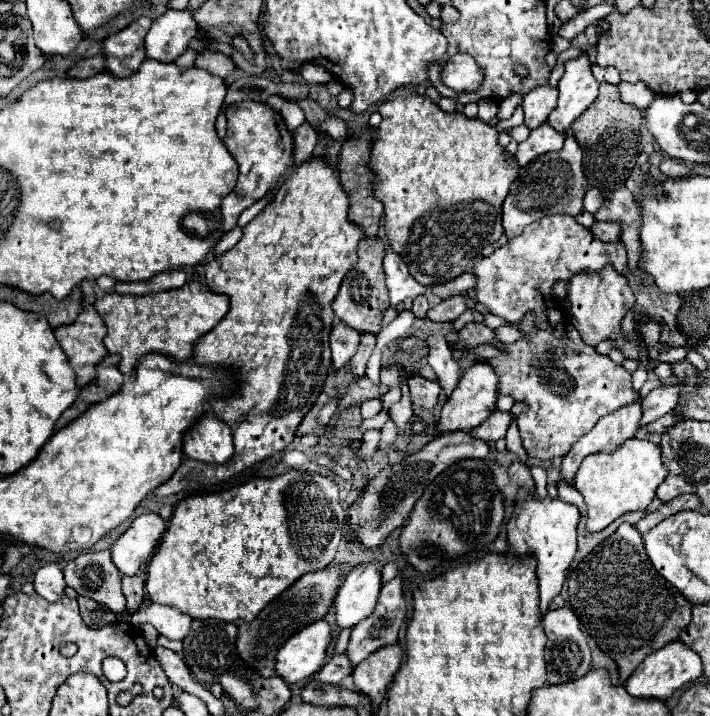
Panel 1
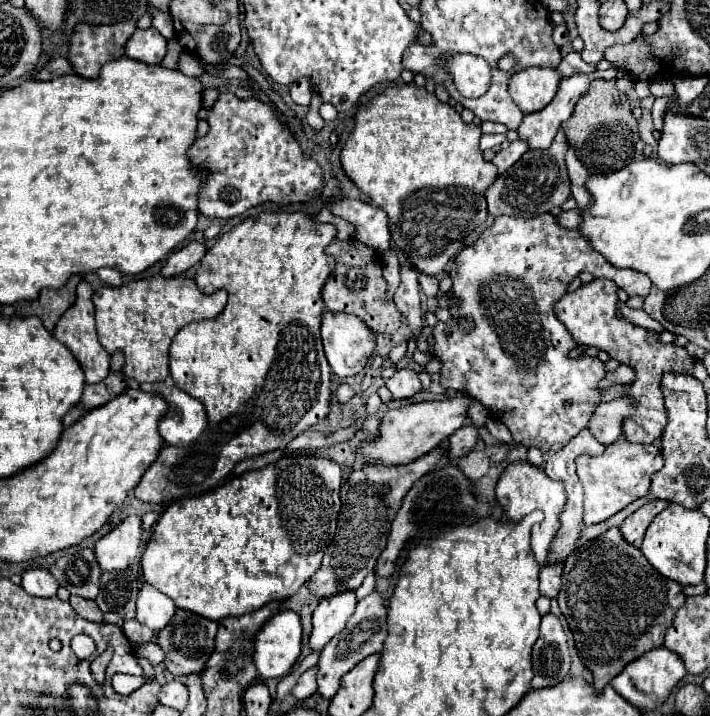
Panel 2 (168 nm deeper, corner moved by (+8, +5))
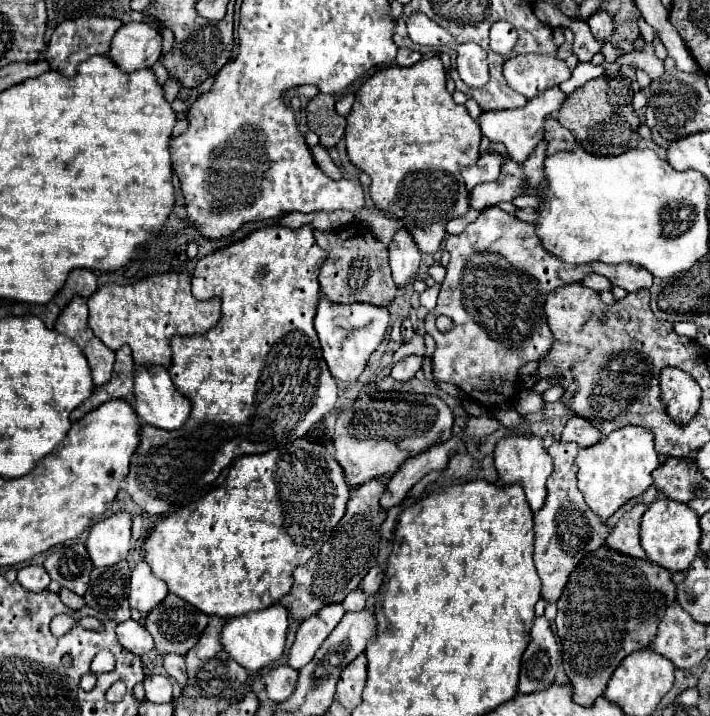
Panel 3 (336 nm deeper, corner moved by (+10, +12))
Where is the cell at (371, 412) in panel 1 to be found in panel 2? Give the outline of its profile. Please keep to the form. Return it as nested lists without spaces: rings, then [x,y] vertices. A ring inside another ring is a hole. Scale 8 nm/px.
[[[398,369],[388,379],[388,389],[392,393],[392,399],[408,399],[408,397],[414,397],[422,389],[422,383],[420,383],[416,371]]]

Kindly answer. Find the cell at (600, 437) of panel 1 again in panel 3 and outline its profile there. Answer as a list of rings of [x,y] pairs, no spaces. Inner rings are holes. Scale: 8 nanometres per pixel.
[[[554,442],[548,448],[548,454],[554,460],[552,476],[548,476],[548,496],[544,500],[544,508],[534,514],[534,530],[536,530],[536,550],[534,550],[534,564],[536,572],[542,582],[542,600],[544,602],[558,602],[562,596],[564,584],[572,574],[572,568],[584,560],[584,556],[596,552],[612,532],[604,520],[600,520],[584,502],[582,492],[576,486],[576,468],[574,456],[578,452],[576,444]]]

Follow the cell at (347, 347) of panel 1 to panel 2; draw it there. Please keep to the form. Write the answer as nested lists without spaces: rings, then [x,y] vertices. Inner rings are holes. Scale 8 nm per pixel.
[[[326,311],[322,317],[326,359],[338,377],[356,375],[374,349],[372,331],[354,315]]]

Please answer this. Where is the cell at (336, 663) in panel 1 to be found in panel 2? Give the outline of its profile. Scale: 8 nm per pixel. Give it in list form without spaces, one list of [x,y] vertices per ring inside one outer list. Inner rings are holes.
[[[310,667],[310,669],[306,669],[302,675],[300,675],[300,679],[298,679],[298,683],[296,683],[296,687],[292,689],[292,695],[296,697],[296,699],[306,699],[306,697],[310,697],[314,691],[316,691],[316,677],[318,677],[318,667]]]

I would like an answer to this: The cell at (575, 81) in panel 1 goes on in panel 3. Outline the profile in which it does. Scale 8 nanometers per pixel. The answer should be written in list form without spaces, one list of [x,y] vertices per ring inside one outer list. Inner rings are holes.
[[[550,88],[548,92],[542,92],[540,96],[528,100],[528,104],[524,108],[482,112],[480,118],[478,118],[482,136],[490,138],[490,142],[504,144],[508,156],[514,162],[524,162],[528,158],[528,154],[536,148],[536,144],[542,140],[542,134],[544,134],[544,116],[548,116],[550,112],[556,112],[564,104],[564,100],[566,100],[566,96],[562,94],[560,88]]]

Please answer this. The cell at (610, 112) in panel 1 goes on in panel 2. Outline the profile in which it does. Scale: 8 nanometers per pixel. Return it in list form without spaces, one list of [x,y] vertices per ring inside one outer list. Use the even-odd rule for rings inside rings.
[[[594,79],[586,95],[580,97],[576,109],[568,121],[562,123],[562,129],[574,145],[574,153],[578,155],[580,163],[588,167],[590,175],[608,175],[614,173],[630,163],[634,157],[634,145],[638,141],[638,123],[632,115],[630,101],[624,93],[620,93],[614,81]]]

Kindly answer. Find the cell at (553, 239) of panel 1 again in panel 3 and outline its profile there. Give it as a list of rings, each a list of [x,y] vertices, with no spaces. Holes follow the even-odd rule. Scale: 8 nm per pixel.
[[[496,206],[484,208],[478,220],[466,226],[462,234],[448,236],[446,250],[450,252],[450,262],[446,266],[448,274],[438,294],[438,306],[426,318],[426,332],[436,342],[436,352],[432,356],[434,378],[440,382],[454,384],[456,388],[464,390],[472,400],[484,404],[486,408],[490,408],[490,404],[500,406],[500,400],[512,400],[512,396],[518,392],[518,386],[516,386],[518,370],[530,360],[544,358],[544,354],[550,350],[552,332],[544,316],[544,302],[552,290],[566,286],[568,282],[582,282],[582,278],[590,272],[606,276],[612,284],[624,288],[626,292],[636,292],[652,286],[652,276],[648,274],[648,270],[632,262],[624,262],[618,266],[610,266],[602,262],[572,266],[572,264],[560,262],[558,258],[554,258],[544,250],[532,224],[520,222],[512,214]],[[438,314],[446,314],[452,320],[452,328],[448,332],[440,332],[436,328],[434,320]]]

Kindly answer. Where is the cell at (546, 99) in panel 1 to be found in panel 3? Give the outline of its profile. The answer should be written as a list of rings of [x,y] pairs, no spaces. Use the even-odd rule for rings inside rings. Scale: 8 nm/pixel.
[[[524,54],[504,62],[504,76],[512,90],[530,100],[540,92],[568,80],[570,68],[564,60],[554,56]]]

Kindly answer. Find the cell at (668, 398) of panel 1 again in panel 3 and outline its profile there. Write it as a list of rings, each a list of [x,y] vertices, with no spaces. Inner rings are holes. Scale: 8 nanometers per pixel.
[[[570,416],[560,440],[562,442],[574,442],[580,448],[588,448],[588,446],[598,444],[600,432],[588,420],[584,420],[580,416]]]

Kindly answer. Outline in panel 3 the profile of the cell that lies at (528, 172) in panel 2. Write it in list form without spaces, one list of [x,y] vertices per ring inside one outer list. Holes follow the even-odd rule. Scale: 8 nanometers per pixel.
[[[540,142],[538,148],[528,156],[526,162],[516,164],[514,160],[508,160],[502,166],[502,172],[498,176],[498,180],[494,182],[486,182],[486,184],[478,184],[472,194],[470,194],[470,208],[474,210],[484,210],[488,206],[494,206],[498,202],[510,202],[514,196],[520,194],[532,194],[532,190],[544,182],[544,154],[546,144]]]

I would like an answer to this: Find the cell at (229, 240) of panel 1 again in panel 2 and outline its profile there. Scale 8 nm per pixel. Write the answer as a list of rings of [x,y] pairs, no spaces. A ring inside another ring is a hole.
[[[192,241],[190,245],[182,247],[180,251],[172,253],[166,261],[166,265],[160,269],[160,275],[162,277],[174,277],[186,269],[190,269],[194,263],[198,263],[202,257],[206,255],[206,245],[204,243],[198,243],[198,241]]]

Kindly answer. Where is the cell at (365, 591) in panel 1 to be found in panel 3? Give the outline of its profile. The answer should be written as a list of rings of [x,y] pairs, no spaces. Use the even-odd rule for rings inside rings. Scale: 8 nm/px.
[[[328,604],[318,614],[304,620],[300,624],[300,628],[296,632],[296,640],[290,648],[288,666],[296,668],[296,670],[306,666],[314,658],[314,654],[322,646],[322,642],[328,638],[328,634],[336,628],[336,624],[344,616],[344,612],[346,610],[342,604]]]

